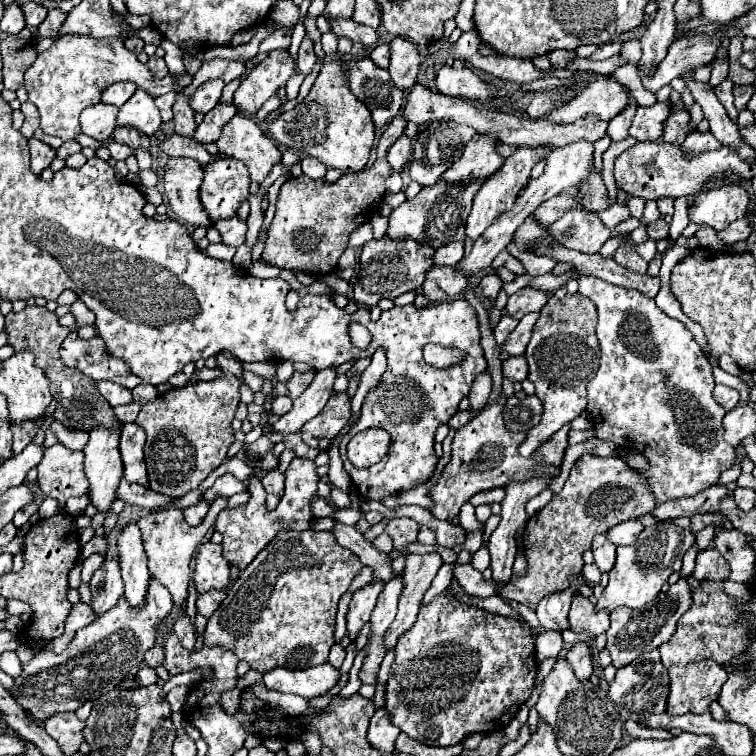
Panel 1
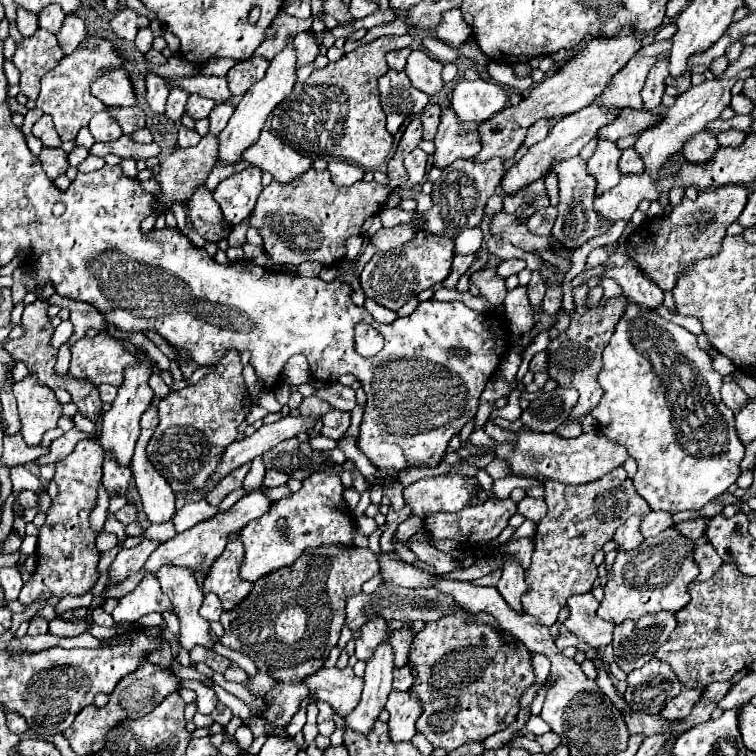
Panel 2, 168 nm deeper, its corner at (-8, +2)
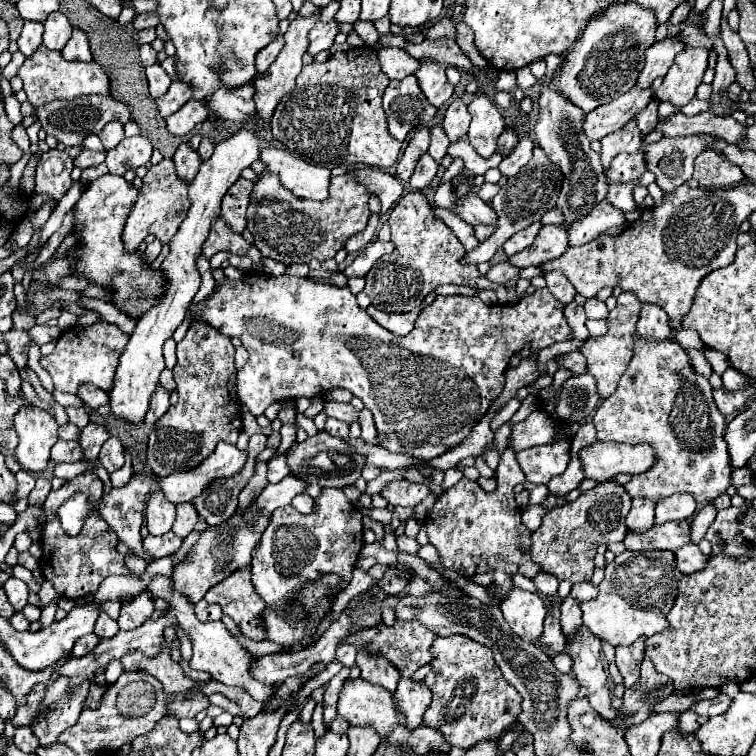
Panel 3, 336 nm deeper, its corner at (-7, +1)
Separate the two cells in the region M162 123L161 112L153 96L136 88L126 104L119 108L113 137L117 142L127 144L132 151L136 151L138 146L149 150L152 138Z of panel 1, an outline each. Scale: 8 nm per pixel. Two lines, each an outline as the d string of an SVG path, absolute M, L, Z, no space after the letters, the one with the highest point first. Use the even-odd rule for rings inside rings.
M136 88L131 98L119 108L117 127L132 127L153 138L163 121L153 96Z
M117 127L114 129L113 137L117 142L127 144L129 148L132 148L132 151L136 151L138 146L149 150L150 144L153 142L148 135L144 135L143 132L139 132L132 127Z

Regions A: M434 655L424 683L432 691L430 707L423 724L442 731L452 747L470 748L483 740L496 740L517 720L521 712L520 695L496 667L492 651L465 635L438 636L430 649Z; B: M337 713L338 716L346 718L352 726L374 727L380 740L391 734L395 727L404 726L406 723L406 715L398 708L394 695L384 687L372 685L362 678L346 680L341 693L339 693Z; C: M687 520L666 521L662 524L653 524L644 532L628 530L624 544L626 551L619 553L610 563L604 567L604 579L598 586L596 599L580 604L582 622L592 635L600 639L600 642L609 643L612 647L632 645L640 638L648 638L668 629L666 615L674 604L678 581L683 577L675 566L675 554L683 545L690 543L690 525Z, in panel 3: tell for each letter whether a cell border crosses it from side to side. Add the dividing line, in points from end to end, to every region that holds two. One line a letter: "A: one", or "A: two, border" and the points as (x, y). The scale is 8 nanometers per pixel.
A: one
B: one
C: two, border (626, 550), (641, 550), (645, 552), (662, 549), (673, 552)

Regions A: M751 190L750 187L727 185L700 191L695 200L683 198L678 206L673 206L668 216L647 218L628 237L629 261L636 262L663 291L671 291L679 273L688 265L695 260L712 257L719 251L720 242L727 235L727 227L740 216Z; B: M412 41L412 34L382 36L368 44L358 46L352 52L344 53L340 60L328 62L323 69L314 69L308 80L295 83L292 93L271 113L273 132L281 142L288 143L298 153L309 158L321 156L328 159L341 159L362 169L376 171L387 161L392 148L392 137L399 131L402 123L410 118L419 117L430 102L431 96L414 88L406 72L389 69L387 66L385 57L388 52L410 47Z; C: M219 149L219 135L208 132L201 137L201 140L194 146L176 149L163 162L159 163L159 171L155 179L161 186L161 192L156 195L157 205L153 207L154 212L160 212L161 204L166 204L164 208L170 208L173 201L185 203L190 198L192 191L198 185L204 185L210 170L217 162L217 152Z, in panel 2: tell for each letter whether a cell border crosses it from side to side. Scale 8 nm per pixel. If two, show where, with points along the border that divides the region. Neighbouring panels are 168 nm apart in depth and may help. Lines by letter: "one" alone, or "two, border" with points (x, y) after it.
A: one
B: two, border (389, 69), (376, 80), (376, 89), (379, 102), (385, 114), (385, 127), (393, 134)
C: one

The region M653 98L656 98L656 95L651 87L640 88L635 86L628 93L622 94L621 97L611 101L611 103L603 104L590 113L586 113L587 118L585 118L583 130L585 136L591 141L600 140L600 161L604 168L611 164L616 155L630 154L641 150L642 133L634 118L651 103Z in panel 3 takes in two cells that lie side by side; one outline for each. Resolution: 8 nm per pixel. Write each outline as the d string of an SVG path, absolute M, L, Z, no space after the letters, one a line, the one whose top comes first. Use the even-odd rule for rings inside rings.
M635 86L611 103L596 107L590 113L586 113L587 118L585 118L583 126L585 136L591 141L595 141L619 131L626 123L641 113L653 98L656 98L656 95L651 87Z
M631 119L619 131L603 137L601 142L600 161L606 168L611 161L620 154L630 154L640 151L642 147L642 133L635 119Z

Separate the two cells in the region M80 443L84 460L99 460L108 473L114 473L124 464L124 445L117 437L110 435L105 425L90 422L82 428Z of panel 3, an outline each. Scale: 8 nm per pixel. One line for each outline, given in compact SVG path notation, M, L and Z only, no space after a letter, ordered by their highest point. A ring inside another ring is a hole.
M90 422L82 428L78 443L80 443L84 460L93 462L98 460L99 452L103 443L111 438L110 432L105 425Z
M112 436L103 443L102 450L99 452L98 460L103 464L108 473L114 473L121 469L124 464L124 445L121 440Z

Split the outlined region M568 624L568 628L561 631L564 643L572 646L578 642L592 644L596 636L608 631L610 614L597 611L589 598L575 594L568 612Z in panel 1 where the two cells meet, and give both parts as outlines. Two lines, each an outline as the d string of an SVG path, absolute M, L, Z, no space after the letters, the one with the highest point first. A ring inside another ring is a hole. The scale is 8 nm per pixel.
M575 594L568 612L568 628L574 632L598 636L608 631L610 614L607 611L597 611L595 603Z
M567 628L566 630L561 631L562 632L562 639L564 643L567 644L576 644L578 642L584 642L592 644L595 641L595 636L590 636L586 633L580 633L580 632L574 632L573 630L570 630Z

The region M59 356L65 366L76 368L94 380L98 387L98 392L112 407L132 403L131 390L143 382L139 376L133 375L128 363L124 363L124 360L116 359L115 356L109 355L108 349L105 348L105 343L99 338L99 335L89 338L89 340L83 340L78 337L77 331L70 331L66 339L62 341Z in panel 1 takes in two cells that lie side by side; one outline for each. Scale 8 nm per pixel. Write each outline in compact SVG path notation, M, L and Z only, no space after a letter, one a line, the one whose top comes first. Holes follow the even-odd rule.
M70 331L66 339L62 341L59 356L65 366L80 370L80 372L89 376L95 382L110 381L120 384L121 387L130 391L143 382L139 376L133 375L128 363L124 363L124 360L116 359L115 356L109 355L108 349L105 348L105 343L99 338L99 335L89 338L89 340L83 340L78 337L77 331Z
M98 381L96 386L98 387L98 392L112 407L119 406L120 404L130 404L133 401L131 391L121 387L120 384L110 381Z

